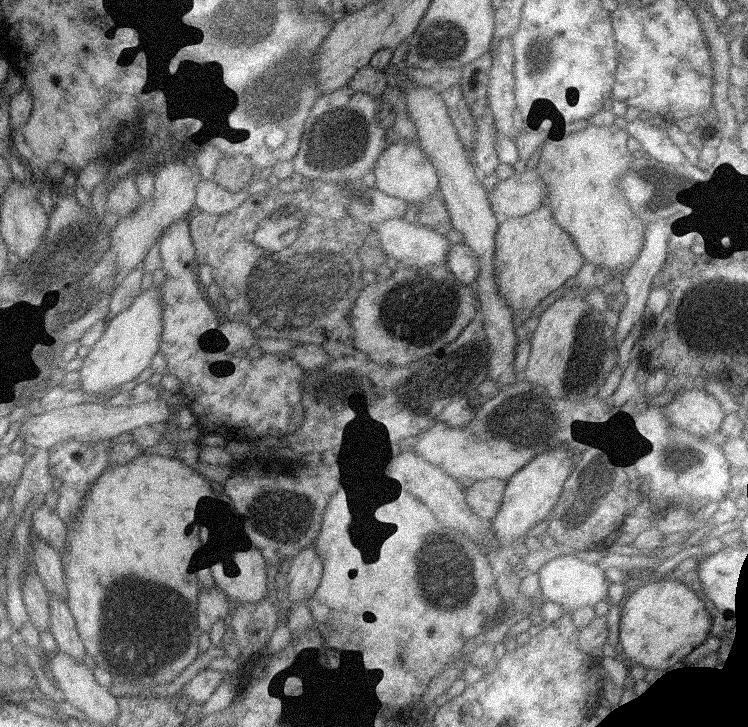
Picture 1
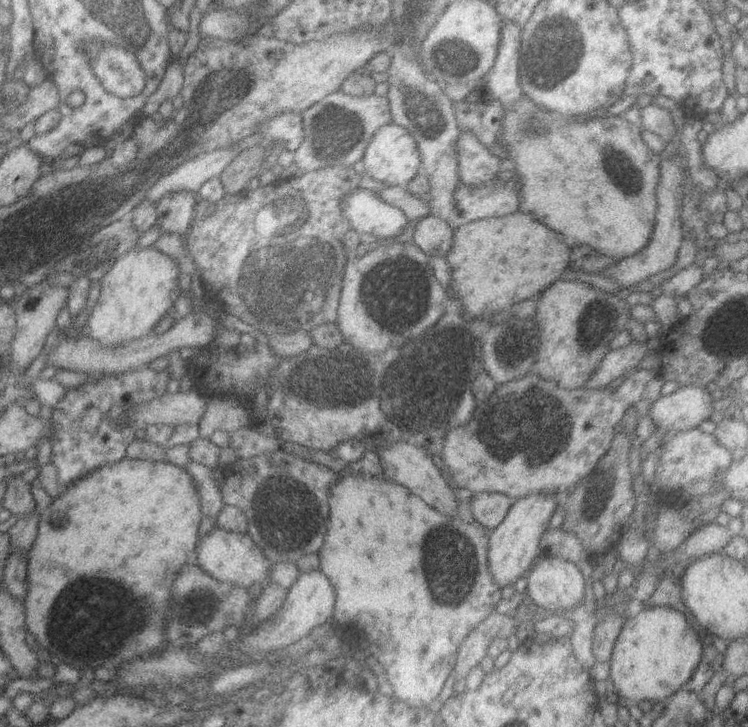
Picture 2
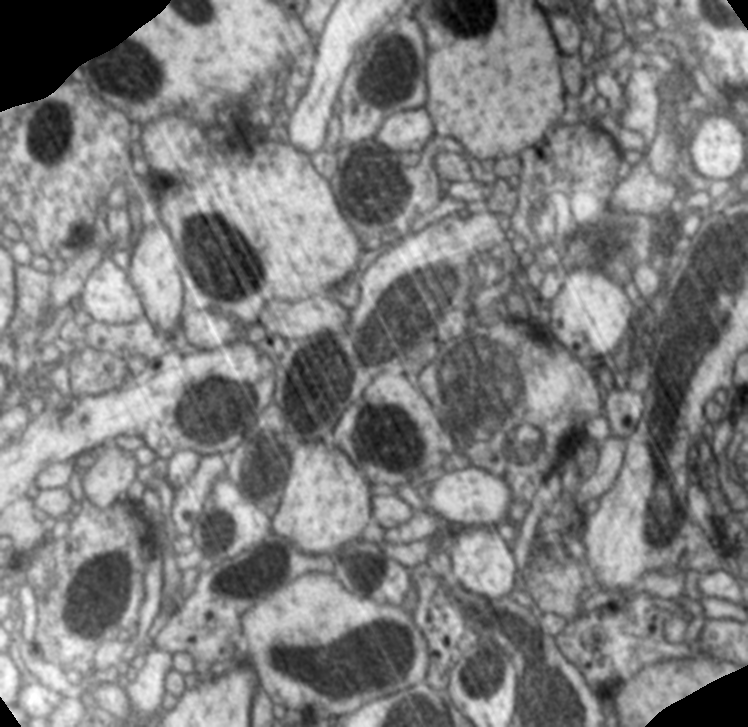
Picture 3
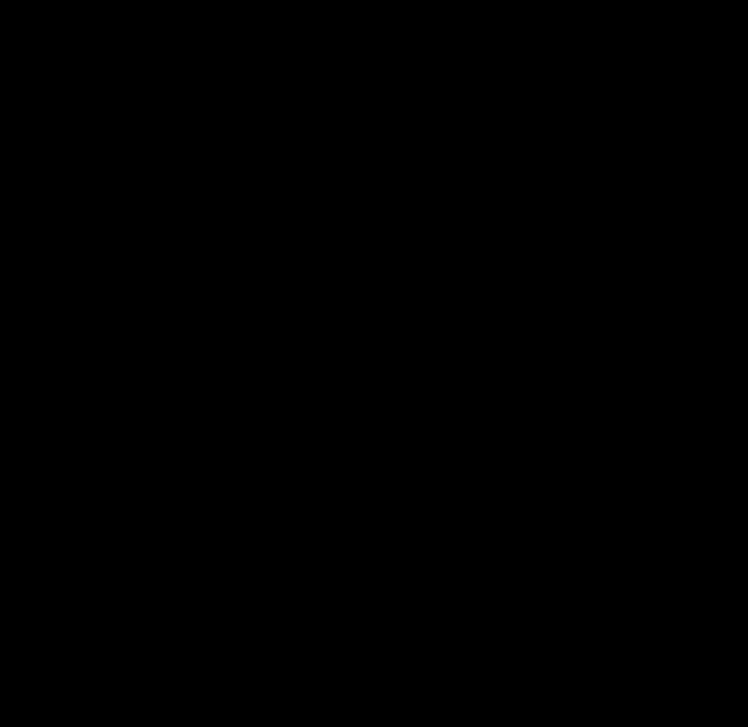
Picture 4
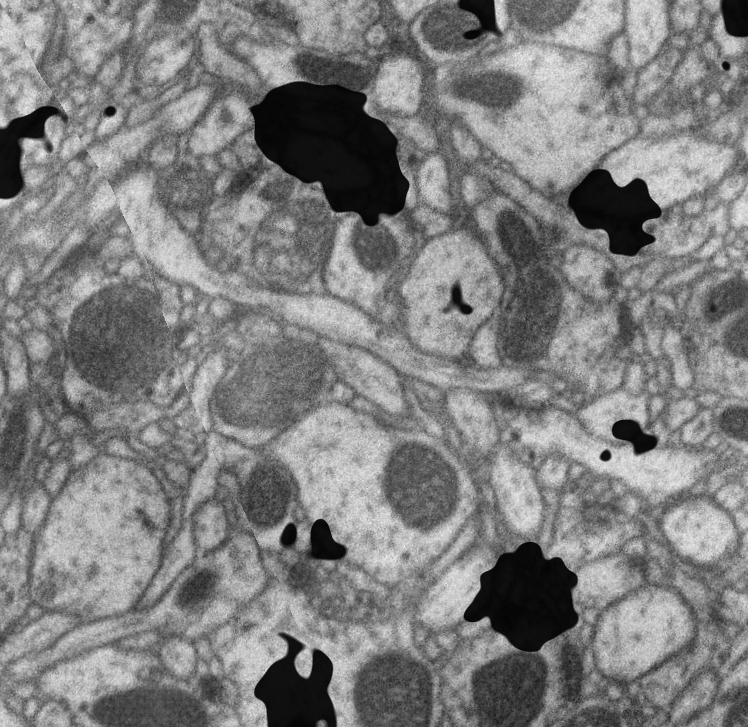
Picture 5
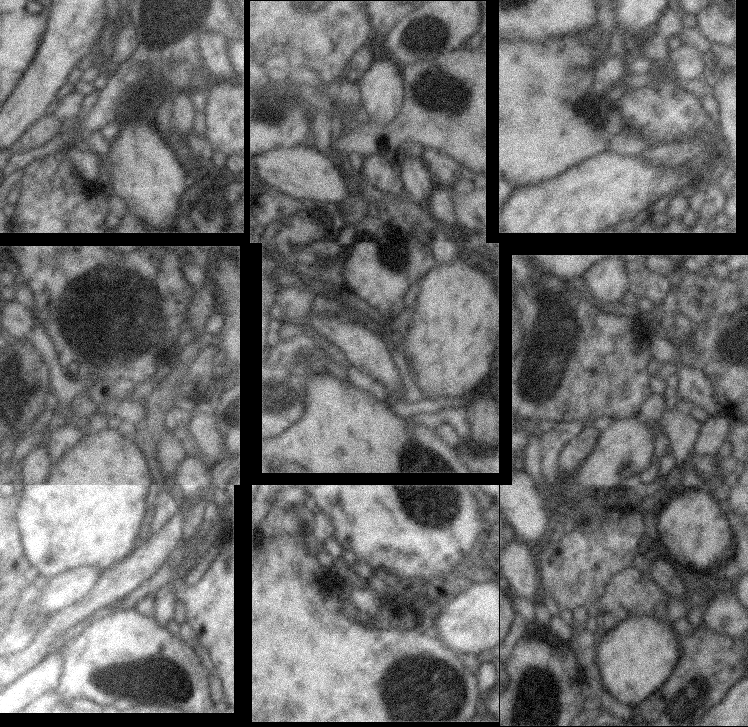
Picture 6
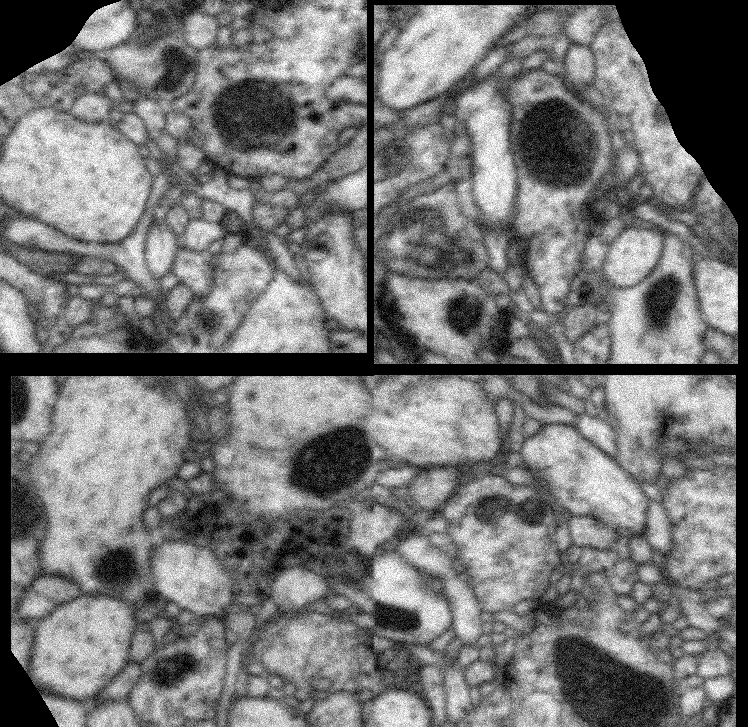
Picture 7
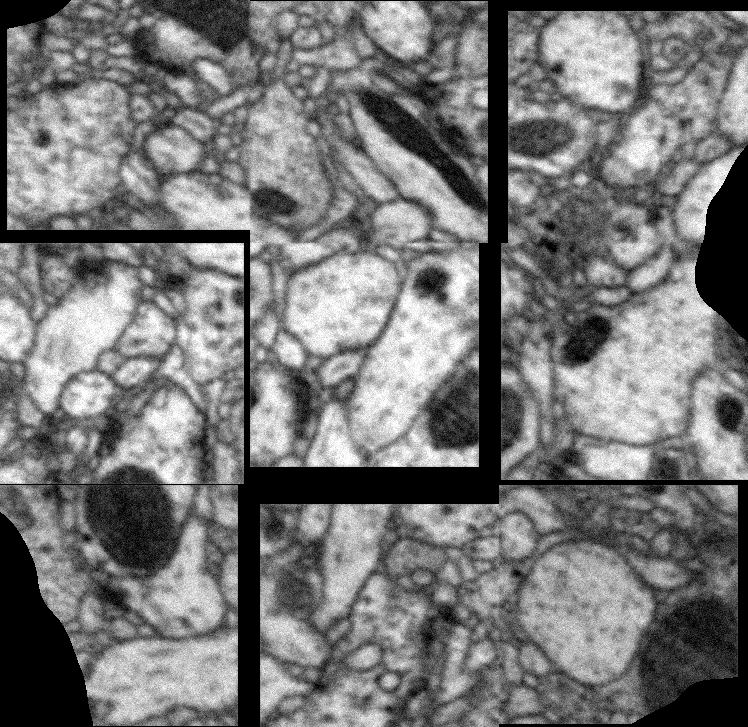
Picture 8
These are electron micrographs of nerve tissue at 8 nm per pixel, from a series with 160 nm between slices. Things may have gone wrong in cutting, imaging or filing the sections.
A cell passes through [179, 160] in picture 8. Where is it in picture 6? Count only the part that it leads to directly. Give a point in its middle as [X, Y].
[607, 280]

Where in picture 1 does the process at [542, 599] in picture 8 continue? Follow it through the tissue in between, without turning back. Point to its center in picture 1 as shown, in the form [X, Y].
[131, 588]

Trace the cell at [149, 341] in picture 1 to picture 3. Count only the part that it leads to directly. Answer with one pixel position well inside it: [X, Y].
[591, 313]

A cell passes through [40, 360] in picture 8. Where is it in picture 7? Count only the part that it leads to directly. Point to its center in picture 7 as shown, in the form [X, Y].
[649, 385]

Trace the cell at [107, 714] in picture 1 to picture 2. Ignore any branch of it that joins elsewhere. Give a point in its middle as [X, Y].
[9, 615]

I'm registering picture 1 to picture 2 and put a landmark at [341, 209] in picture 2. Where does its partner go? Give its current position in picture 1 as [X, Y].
[354, 214]

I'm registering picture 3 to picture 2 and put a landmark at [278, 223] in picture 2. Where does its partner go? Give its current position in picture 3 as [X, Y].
[520, 428]

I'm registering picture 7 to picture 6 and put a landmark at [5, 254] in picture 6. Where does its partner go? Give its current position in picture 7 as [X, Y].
[252, 0]

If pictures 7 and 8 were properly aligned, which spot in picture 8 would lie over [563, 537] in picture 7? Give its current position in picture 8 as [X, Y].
[231, 152]

